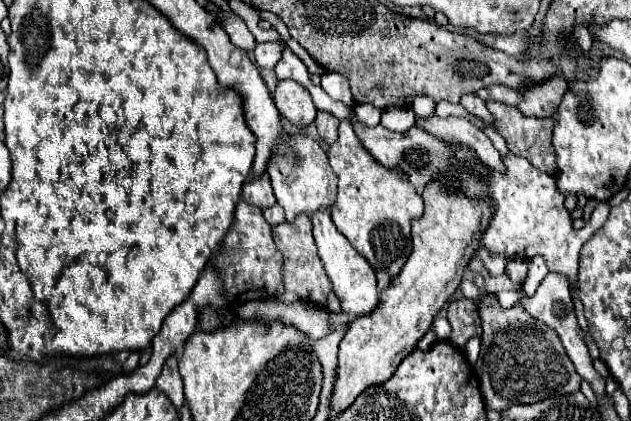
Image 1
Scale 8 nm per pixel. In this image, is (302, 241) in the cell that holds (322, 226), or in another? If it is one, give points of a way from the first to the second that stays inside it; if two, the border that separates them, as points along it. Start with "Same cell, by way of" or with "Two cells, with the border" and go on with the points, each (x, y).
Two cells, with the border (310, 217), (312, 233), (320, 259), (329, 280), (333, 283), (334, 293), (340, 298), (342, 311)

